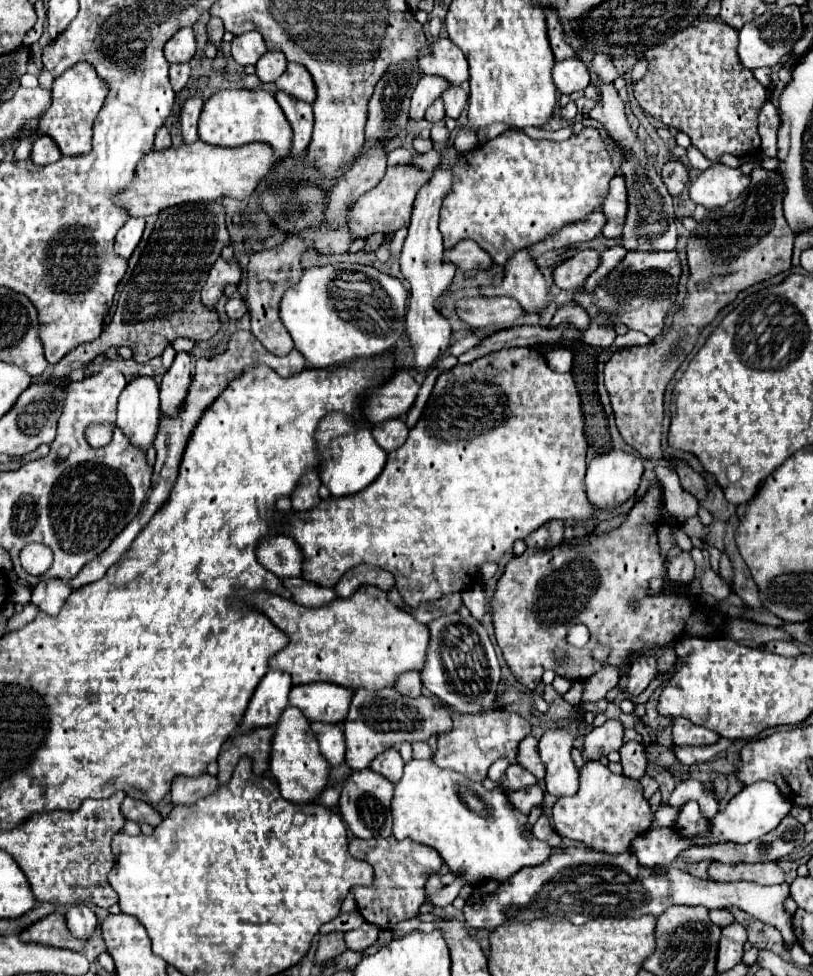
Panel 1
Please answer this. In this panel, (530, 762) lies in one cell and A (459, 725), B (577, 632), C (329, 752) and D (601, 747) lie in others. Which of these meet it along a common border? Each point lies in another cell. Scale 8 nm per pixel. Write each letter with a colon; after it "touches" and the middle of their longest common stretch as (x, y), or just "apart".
A: touches (518, 747)
B: apart
C: apart
D: apart

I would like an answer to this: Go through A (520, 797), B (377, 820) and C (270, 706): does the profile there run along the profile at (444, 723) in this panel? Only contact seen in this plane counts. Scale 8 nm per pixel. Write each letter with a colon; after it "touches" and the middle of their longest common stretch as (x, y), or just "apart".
A: apart
B: touches (360, 770)
C: apart

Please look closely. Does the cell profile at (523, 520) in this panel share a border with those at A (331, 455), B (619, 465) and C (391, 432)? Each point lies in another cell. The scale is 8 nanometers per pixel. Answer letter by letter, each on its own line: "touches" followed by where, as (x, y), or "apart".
A: touches (365, 486)
B: touches (586, 491)
C: touches (402, 443)

